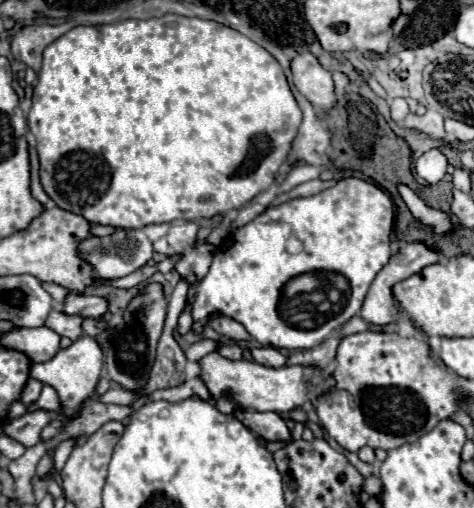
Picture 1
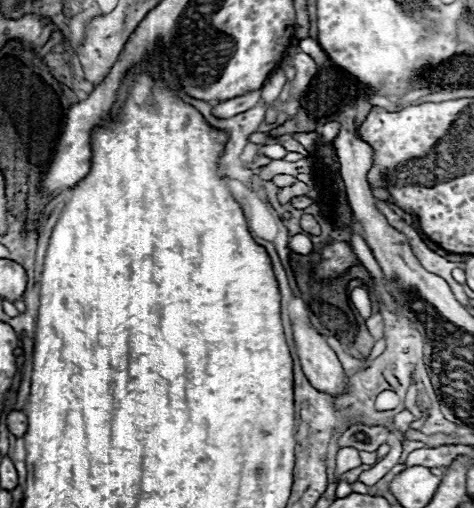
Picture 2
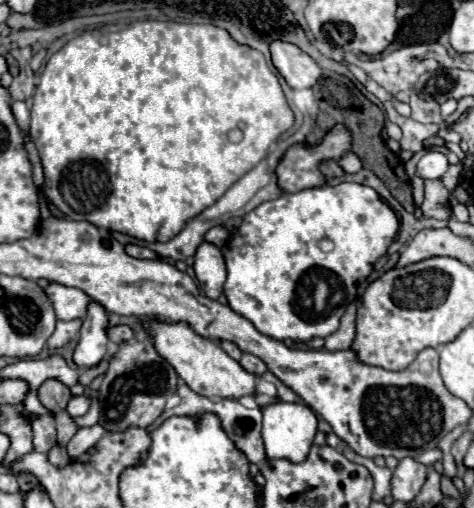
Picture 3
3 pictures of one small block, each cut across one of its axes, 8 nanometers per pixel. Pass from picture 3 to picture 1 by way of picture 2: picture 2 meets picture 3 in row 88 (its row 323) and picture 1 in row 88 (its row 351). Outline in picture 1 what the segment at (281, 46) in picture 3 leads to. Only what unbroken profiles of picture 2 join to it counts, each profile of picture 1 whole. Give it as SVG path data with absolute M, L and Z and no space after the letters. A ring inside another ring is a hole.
M312 52L296 54L290 62L294 86L302 96L306 96L314 106L330 110L336 104L332 74L324 70Z

